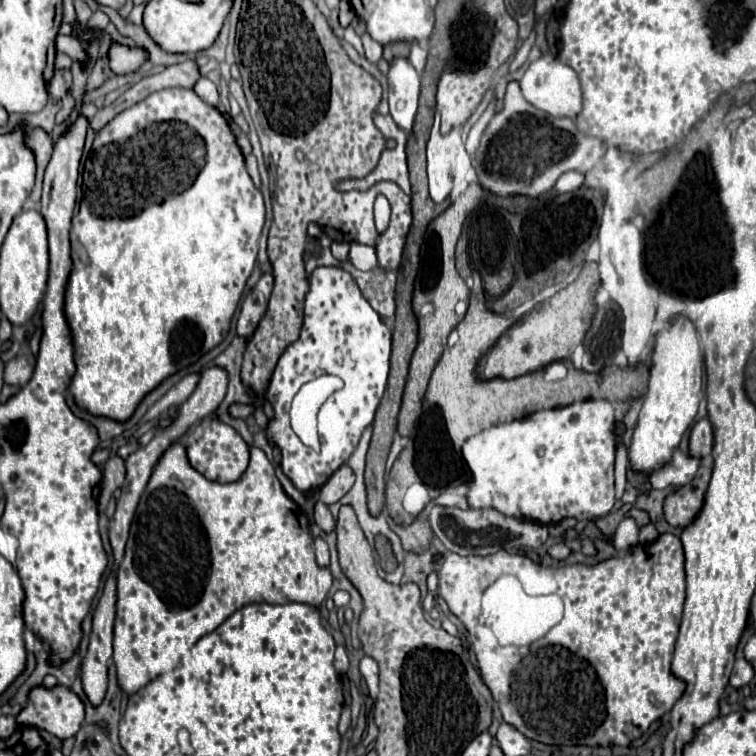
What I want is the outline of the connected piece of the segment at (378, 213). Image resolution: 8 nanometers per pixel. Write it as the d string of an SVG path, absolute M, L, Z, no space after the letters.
M382 194L374 202L374 218L378 224L378 232L384 232L388 228L388 222L390 222L390 204Z

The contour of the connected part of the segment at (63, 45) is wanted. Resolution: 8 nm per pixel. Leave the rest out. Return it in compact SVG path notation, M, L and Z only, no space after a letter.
M60 34L56 38L56 50L58 52L66 52L76 62L86 62L88 60L86 50L82 48L82 42L78 38L74 38L74 36L62 36Z

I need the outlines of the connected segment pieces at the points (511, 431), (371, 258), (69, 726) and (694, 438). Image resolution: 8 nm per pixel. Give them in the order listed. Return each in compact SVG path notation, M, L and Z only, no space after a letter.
M586 400L492 426L464 442L462 458L470 470L470 480L464 484L470 508L494 508L506 516L528 518L538 524L560 522L564 518L600 518L614 508L614 406L608 400Z
M351 242L348 252L348 260L358 270L372 270L376 266L376 250L372 246Z
M34 686L28 694L28 704L18 712L16 722L42 728L66 740L80 730L84 714L84 702L68 686Z
M708 418L698 420L692 430L690 430L690 438L688 438L688 454L696 456L700 460L708 458L712 452L712 444L714 444L714 430Z

